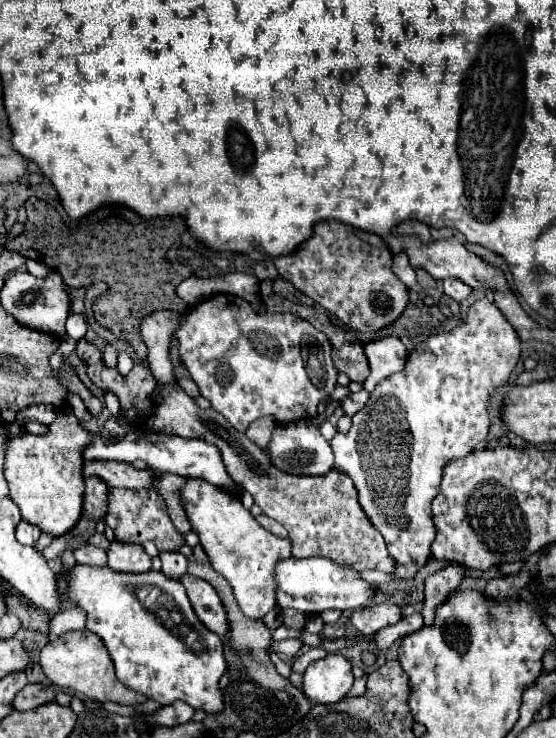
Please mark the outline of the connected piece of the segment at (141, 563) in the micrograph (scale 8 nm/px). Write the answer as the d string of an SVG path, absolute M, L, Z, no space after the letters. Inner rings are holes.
M112 541L108 549L108 565L114 571L144 573L144 571L150 571L150 557L146 555L142 545Z

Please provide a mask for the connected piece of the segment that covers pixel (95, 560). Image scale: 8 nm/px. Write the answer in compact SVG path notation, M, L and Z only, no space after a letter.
M86 543L86 545L78 547L78 549L74 549L74 557L76 557L76 563L96 565L96 567L106 565L106 551L102 547L92 545L92 543Z

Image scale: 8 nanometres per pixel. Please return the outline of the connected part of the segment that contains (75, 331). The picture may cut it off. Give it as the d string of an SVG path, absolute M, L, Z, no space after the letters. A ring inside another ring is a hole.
M70 315L68 317L68 321L66 321L66 335L68 337L80 341L86 335L86 329L88 329L88 325L86 325L82 315Z

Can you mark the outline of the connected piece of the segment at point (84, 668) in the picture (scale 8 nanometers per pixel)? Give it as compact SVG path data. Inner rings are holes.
M88 629L68 631L68 633L60 635L56 641L50 641L40 653L40 665L42 665L46 677L52 683L56 683L60 687L66 687L66 689L72 689L80 697L98 699L102 703L104 701L114 701L114 703L120 703L120 705L140 705L148 699L146 695L136 693L126 685L124 685L124 691L122 691L122 683L116 679L114 663L112 663L110 655L104 647L104 641Z

